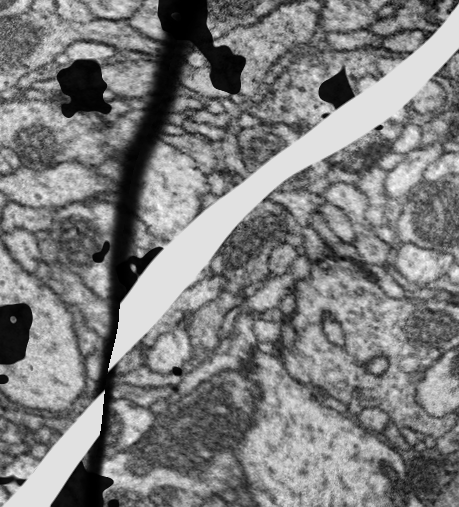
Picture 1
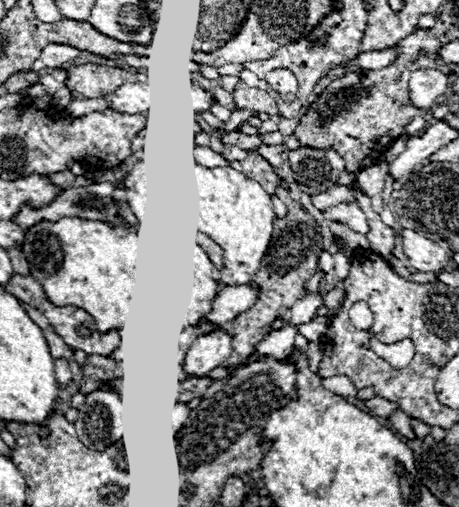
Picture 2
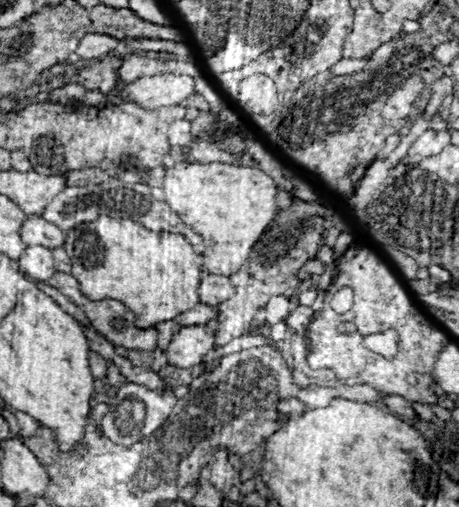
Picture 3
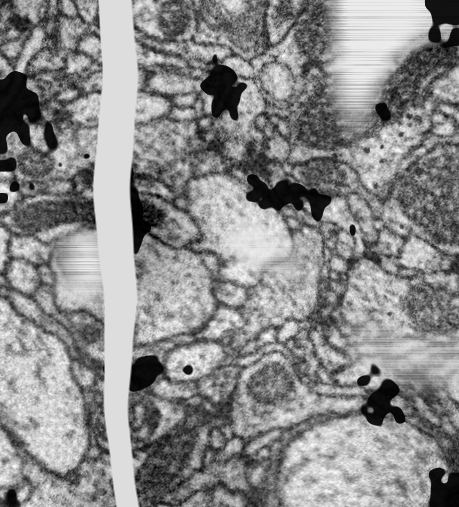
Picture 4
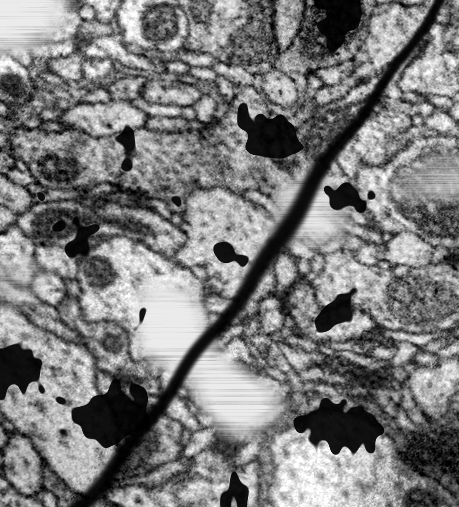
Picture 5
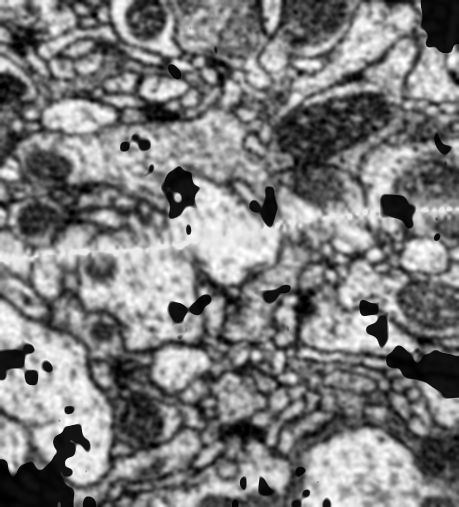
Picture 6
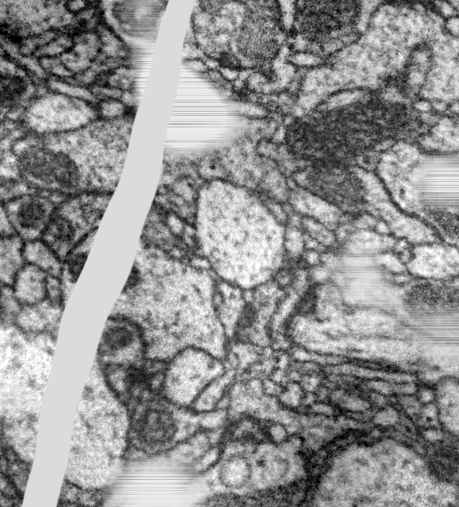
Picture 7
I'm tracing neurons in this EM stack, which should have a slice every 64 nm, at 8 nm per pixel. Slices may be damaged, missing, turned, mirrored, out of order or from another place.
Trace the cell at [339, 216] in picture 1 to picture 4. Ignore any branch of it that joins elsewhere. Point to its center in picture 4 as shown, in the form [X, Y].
[335, 210]

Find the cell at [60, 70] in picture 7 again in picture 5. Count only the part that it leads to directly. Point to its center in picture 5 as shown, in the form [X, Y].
[71, 70]

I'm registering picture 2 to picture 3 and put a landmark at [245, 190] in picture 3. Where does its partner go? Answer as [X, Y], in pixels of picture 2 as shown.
[252, 202]

